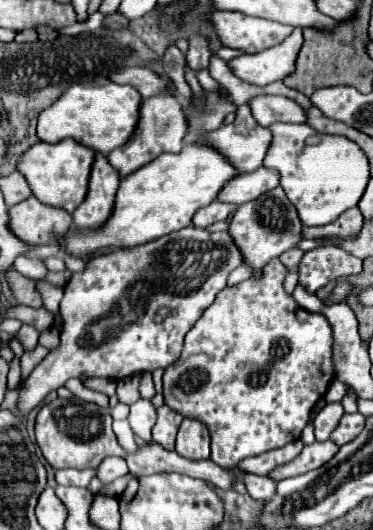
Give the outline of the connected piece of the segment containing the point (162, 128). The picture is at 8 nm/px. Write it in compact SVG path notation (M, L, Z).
M157 95L151 97L149 101L145 99L141 105L141 119L133 137L129 139L127 145L111 151L107 155L107 161L117 169L119 177L123 179L133 171L141 169L143 165L151 163L161 153L179 153L183 147L185 133L187 133L187 119L183 117L183 105L175 95Z

